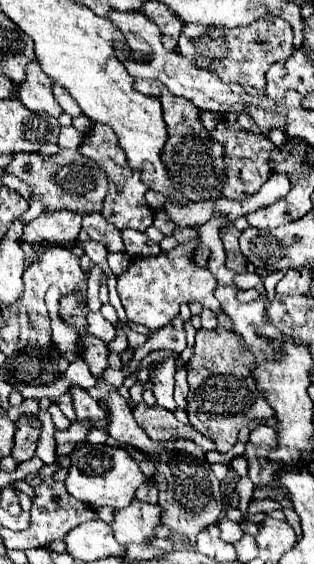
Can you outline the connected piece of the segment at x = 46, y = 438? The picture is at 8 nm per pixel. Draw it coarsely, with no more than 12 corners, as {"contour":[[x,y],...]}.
{"contour":[[46,411],[36,455],[44,465],[56,463],[56,427]]}

